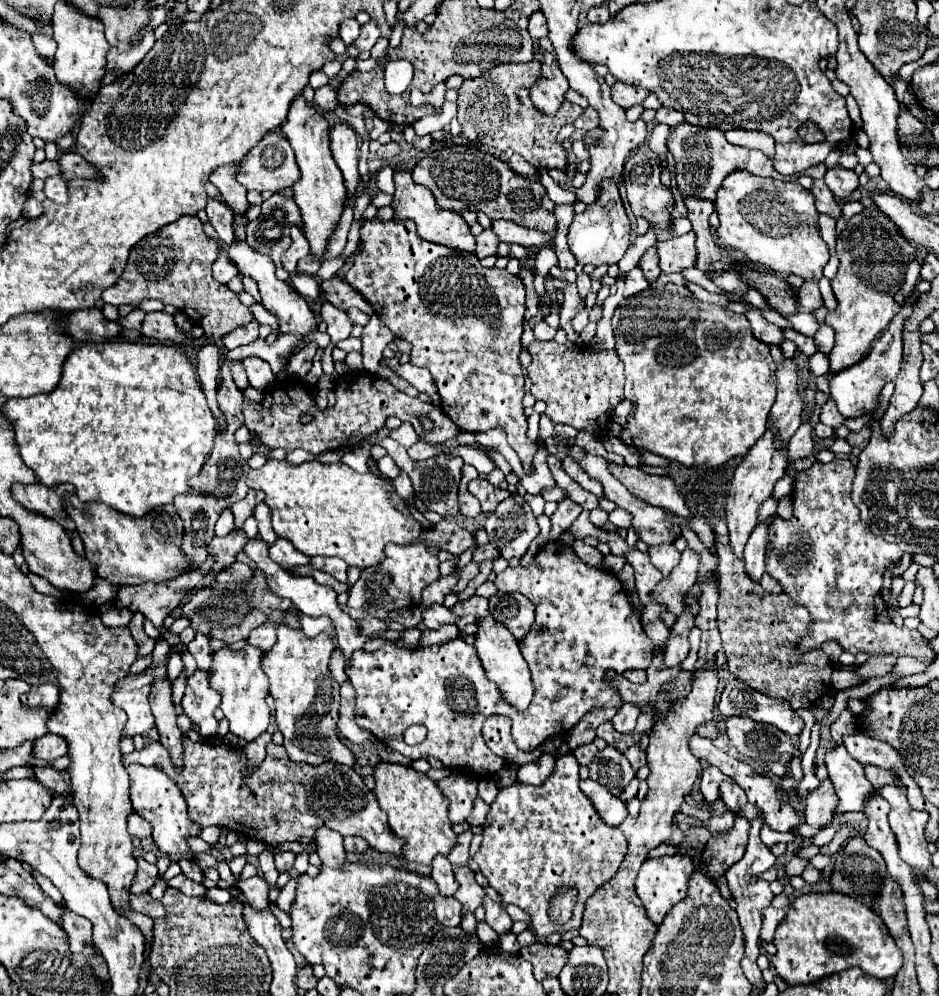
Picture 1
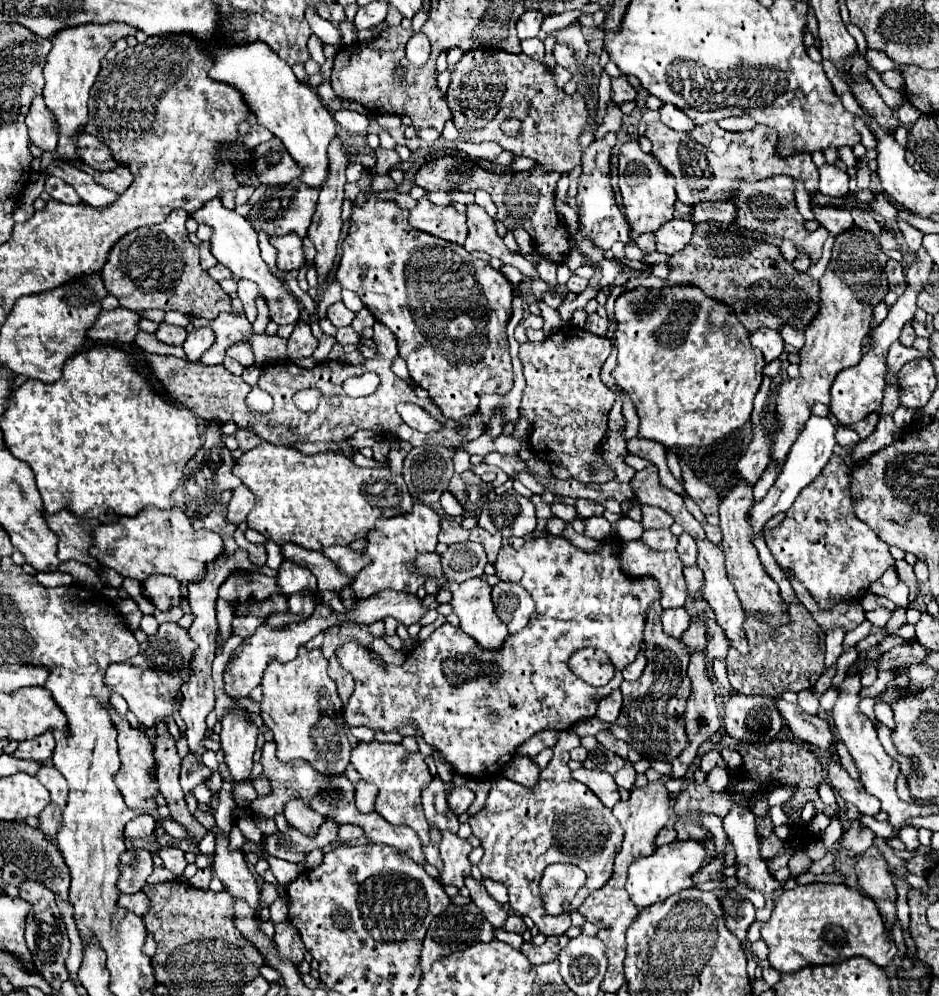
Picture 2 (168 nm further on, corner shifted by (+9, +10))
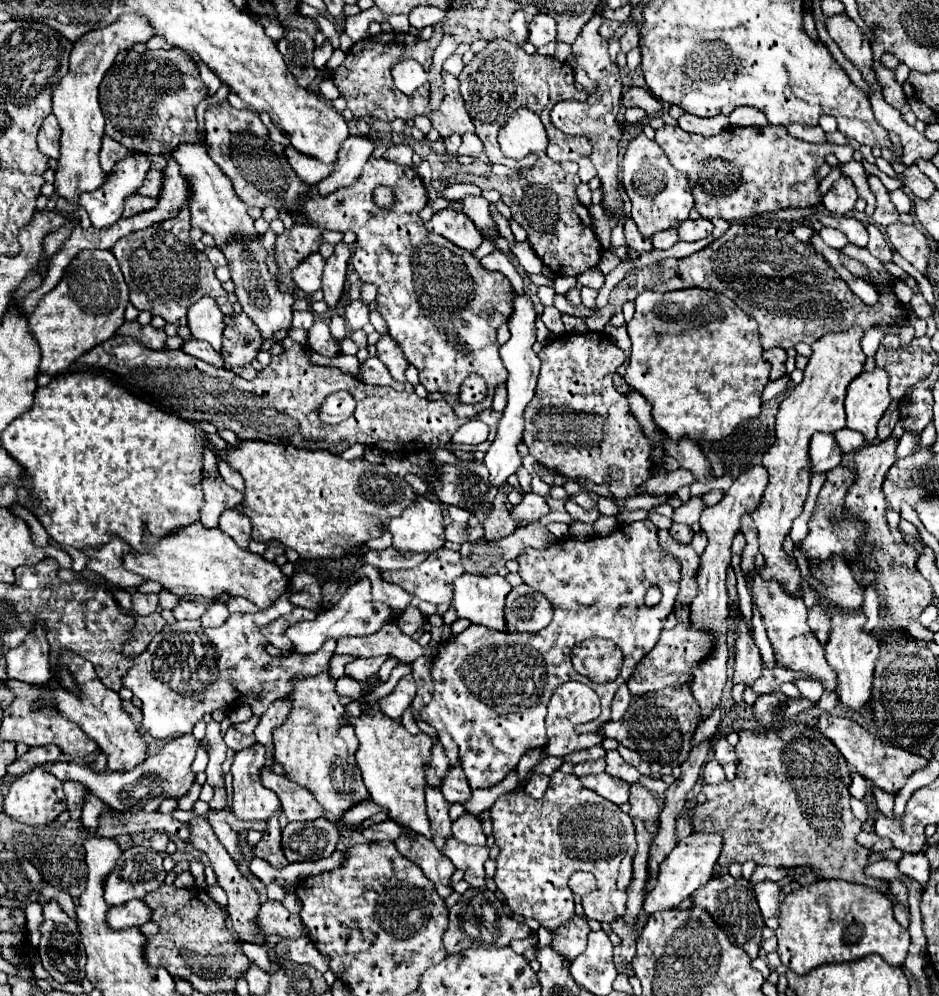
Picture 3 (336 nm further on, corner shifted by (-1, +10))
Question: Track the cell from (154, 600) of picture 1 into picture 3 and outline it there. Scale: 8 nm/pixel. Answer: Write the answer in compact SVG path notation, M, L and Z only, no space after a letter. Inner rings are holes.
M180 600L180 604L174 608L174 616L178 620L198 620L206 612L206 606L200 602Z

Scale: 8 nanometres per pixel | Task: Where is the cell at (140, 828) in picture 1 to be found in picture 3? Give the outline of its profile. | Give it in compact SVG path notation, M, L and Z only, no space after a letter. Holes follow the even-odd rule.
M154 832L152 838L150 838L150 846L152 846L156 852L166 852L168 842L170 842L170 838L168 838L168 834L164 834L164 832Z

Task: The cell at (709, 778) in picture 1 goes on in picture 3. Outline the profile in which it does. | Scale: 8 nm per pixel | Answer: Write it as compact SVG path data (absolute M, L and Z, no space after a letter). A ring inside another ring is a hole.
M726 736L718 738L716 744L714 744L714 758L724 766L724 764L730 764L730 762L736 762L736 752L734 752L734 746L730 746L730 742L726 740Z

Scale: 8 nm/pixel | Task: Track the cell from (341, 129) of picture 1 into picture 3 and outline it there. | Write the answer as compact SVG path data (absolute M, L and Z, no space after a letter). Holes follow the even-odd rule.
M340 242L334 250L334 254L328 258L324 276L322 276L322 292L324 292L324 302L328 304L330 310L334 310L342 298L344 292L344 282L346 282L346 266L350 258L350 246Z

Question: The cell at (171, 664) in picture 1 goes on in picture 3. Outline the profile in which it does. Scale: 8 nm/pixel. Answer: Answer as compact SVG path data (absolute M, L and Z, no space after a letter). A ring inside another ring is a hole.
M192 734L188 736L180 736L170 740L158 754L148 756L142 764L138 764L132 770L122 770L122 772L112 772L112 770L90 770L86 766L80 766L76 762L54 762L50 772L58 778L58 780L76 780L80 784L84 784L88 788L88 792L92 792L96 798L100 798L104 804L108 804L108 808L116 810L116 812L154 812L158 810L158 806L162 804L162 800L166 798L182 798L184 794L188 794L188 790L192 788L196 774L192 772L192 762L196 758L196 750L198 750L198 742Z

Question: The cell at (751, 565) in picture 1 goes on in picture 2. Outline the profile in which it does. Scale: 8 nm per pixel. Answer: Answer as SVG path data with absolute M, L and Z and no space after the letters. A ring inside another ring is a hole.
M810 416L810 420L806 422L806 428L802 430L802 434L798 436L798 440L794 442L794 446L790 448L790 454L786 458L786 464L782 468L782 472L778 474L774 486L768 490L768 494L754 502L754 506L750 508L750 524L754 534L760 534L764 524L778 512L786 512L790 508L790 504L796 500L796 496L800 494L800 490L804 486L808 486L818 474L820 470L826 466L828 458L832 456L836 446L836 426L828 420L828 418L818 418L818 416Z

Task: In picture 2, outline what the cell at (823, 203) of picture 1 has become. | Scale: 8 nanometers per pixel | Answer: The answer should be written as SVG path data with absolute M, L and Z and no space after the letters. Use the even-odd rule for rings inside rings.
M812 206L814 218L832 234L836 236L838 232L844 232L846 228L852 228L852 216L848 210L836 208L836 206Z

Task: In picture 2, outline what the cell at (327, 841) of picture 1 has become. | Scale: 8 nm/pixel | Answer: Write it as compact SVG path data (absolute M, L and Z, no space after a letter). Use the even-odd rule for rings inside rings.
M290 800L290 804L284 808L284 816L292 828L300 830L308 838L314 838L324 822L324 818L318 816L318 812L314 812L310 806L302 804L302 800Z

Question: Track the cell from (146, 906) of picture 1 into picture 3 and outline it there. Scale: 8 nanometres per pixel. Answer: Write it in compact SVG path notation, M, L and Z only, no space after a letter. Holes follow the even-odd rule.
M130 900L120 908L110 908L106 912L106 922L112 930L142 926L144 922L148 922L148 906L142 900Z

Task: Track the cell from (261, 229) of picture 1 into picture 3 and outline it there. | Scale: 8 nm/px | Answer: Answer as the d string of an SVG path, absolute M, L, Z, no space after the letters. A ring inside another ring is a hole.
M348 138L340 148L334 172L316 184L320 194L330 194L342 186L350 186L362 172L362 166L372 156L374 142L370 138Z

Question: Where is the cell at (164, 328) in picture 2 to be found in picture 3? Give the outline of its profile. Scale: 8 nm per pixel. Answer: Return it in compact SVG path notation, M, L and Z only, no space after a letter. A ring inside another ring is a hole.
M188 340L188 342L184 342L184 348L182 348L182 350L184 350L186 354L198 358L198 360L204 360L204 362L214 364L214 366L218 366L218 368L224 368L222 356L220 356L218 352L214 352L210 344L204 344L204 342L200 342L200 340Z

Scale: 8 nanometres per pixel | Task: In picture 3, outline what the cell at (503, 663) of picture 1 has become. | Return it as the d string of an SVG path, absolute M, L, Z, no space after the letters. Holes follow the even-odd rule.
M462 574L454 580L454 608L460 618L494 630L504 630L504 600L512 586L500 574Z

